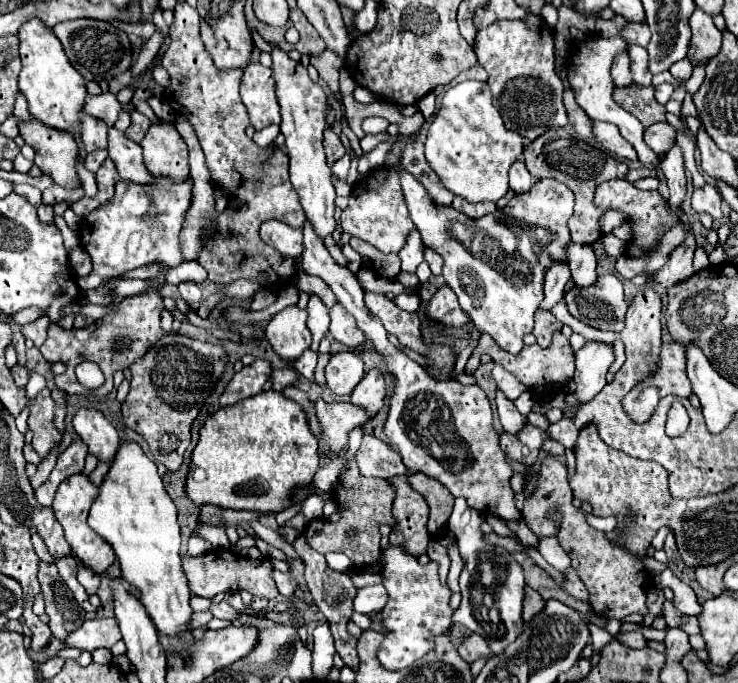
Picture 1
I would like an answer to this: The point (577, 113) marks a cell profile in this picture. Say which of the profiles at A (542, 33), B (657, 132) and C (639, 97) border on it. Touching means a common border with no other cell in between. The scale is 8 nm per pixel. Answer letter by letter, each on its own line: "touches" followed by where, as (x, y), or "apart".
A: touches (564, 106)
B: apart
C: apart

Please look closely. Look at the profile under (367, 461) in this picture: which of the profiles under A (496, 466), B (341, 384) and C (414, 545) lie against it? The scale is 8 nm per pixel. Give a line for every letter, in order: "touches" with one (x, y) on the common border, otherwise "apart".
A: touches (400, 457)
B: apart
C: touches (397, 476)

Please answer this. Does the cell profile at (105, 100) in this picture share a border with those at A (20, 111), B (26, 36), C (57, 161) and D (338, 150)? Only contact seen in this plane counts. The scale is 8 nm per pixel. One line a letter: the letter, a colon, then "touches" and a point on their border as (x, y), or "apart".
A: apart
B: touches (83, 103)
C: apart
D: apart

